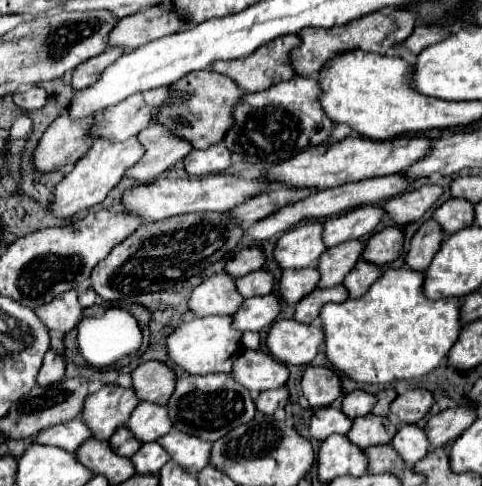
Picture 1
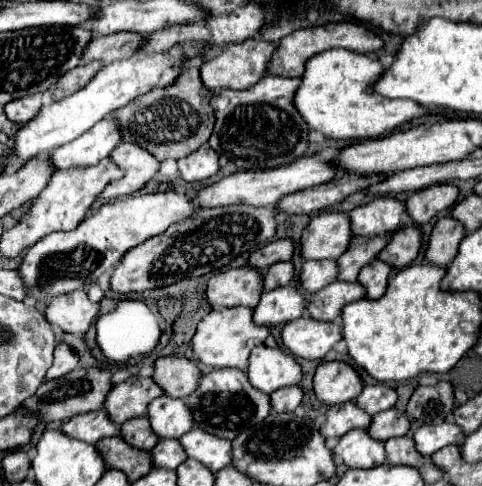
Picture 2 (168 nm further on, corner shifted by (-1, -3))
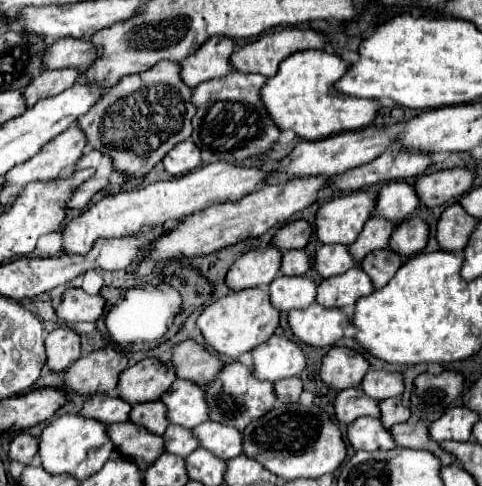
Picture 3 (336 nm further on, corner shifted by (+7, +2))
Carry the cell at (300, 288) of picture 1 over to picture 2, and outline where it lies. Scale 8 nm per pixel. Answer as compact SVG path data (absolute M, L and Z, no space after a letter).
M306 260L300 274L300 284L308 292L318 292L320 288L338 280L336 260Z

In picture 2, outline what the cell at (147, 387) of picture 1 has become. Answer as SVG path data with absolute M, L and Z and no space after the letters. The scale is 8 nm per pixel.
M164 356L156 360L154 380L162 384L162 390L172 398L188 398L196 388L202 370L184 356Z

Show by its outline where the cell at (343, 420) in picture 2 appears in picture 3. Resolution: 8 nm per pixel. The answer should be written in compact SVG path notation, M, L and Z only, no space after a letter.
M352 387L352 389L344 389L338 393L336 401L334 401L334 413L336 413L336 421L338 423L352 423L358 417L378 417L380 409L378 403L370 397L366 397L362 393L360 387Z

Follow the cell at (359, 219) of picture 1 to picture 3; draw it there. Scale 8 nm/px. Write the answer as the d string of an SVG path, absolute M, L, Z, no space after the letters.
M392 181L386 183L380 193L376 195L376 203L372 209L370 217L380 217L386 215L384 219L392 221L392 223L400 223L404 221L416 207L420 205L414 189L404 183L404 181Z

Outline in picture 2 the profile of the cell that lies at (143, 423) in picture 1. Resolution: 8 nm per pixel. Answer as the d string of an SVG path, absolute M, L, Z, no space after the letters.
M160 396L148 406L148 418L160 438L180 438L194 428L194 416L184 400Z

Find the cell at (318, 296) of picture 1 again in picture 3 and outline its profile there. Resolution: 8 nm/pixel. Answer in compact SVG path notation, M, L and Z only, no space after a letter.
M352 267L352 271L346 271L338 277L324 279L316 289L316 303L328 309L340 309L351 316L354 312L356 299L370 295L374 291L370 277L360 269Z

